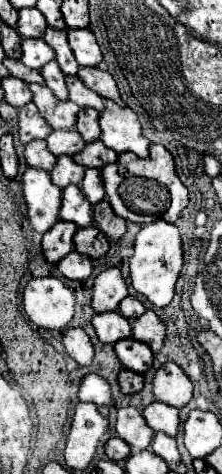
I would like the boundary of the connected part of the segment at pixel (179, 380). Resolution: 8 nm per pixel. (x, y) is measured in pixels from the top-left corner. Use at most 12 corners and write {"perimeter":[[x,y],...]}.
{"perimeter":[[175,363],[153,375],[155,401],[185,407],[193,383]]}

